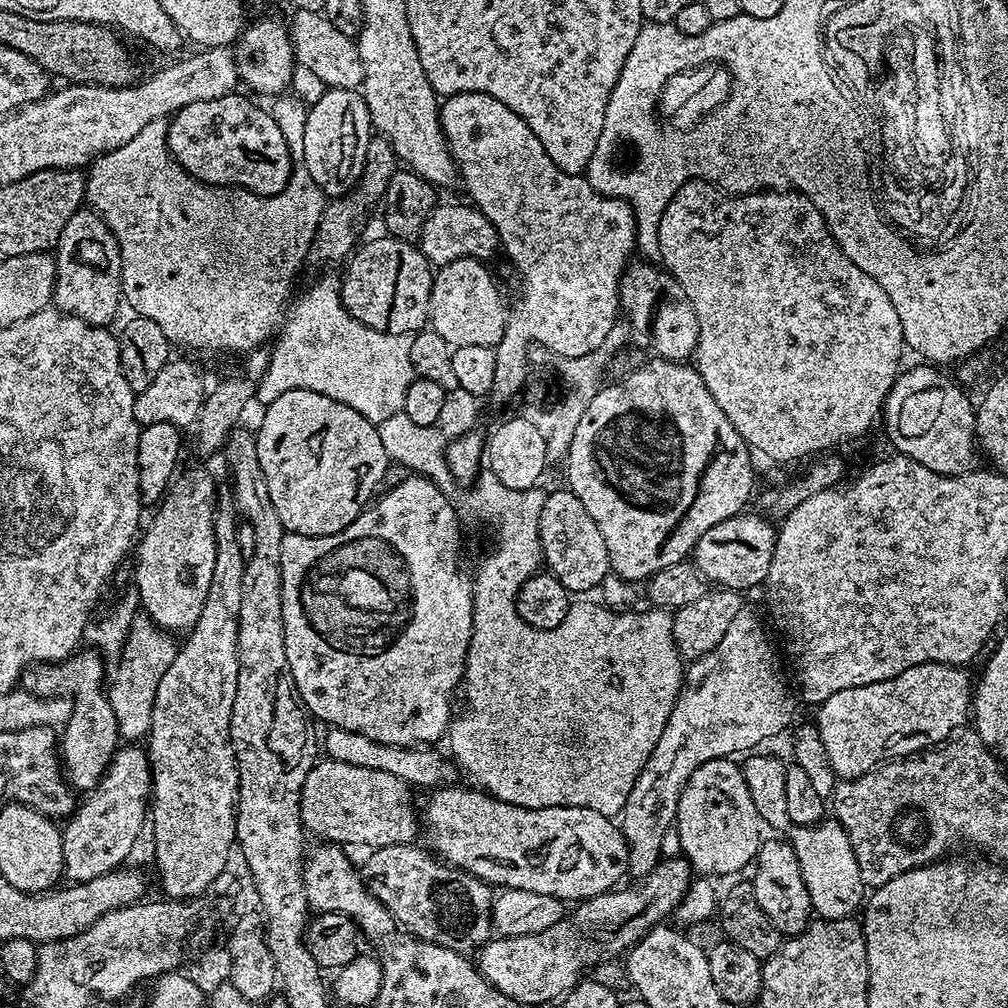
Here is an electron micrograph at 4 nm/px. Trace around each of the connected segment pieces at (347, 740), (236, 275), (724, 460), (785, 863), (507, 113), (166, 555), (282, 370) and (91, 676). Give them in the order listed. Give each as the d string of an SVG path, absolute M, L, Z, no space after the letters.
M331 727L328 730L326 740L322 746L326 748L325 755L334 761L347 762L352 766L361 766L367 769L385 770L388 774L394 774L400 777L409 785L430 786L437 788L453 785L457 780L457 767L449 760L442 759L431 747L411 746L399 748L394 744L384 744L374 742L373 739L363 737L362 734L356 734L353 731L342 730L341 728Z
M280 94L271 101L270 111L272 117L278 122L278 130L282 130L282 138L286 138L288 149L292 155L292 173L286 186L273 196L259 196L257 192L247 192L245 188L231 186L213 186L195 180L184 167L176 161L168 151L168 123L165 119L150 122L150 126L142 126L130 142L118 146L112 152L96 157L86 172L86 186L84 195L86 204L91 211L96 212L106 222L106 226L114 234L120 247L120 290L122 300L133 309L135 315L150 318L150 322L158 322L162 326L162 334L166 334L169 345L181 344L184 348L205 348L208 352L240 352L247 354L253 348L259 348L265 343L264 339L280 324L280 315L292 296L292 283L304 264L304 259L309 259L312 250L312 239L316 236L318 224L324 213L326 197L318 182L310 178L310 170L304 162L304 139L306 138L306 118L309 105L305 104L295 94Z
M714 442L716 448L710 448L706 464L702 466L700 472L706 472L704 484L702 484L702 494L696 498L694 508L686 516L686 520L680 524L680 528L674 532L674 536L668 540L668 546L664 548L662 554L656 554L660 560L660 566L674 566L675 563L687 561L695 553L698 538L710 530L710 526L718 526L718 522L726 522L731 516L741 515L748 504L748 499L752 496L752 475L754 474L754 460L751 455L746 457L746 466L738 468L736 452L734 454L716 454L722 442Z
M784 838L772 839L776 840L765 839L761 843L760 851L756 853L754 861L756 873L750 877L750 883L758 906L766 910L766 918L770 918L770 922L774 922L774 926L778 926L778 930L785 937L797 936L798 933L808 929L814 916L810 896L791 843Z
M463 92L447 97L440 104L440 128L444 131L444 141L448 144L448 151L452 153L452 158L458 165L458 176L462 184L464 180L464 188L469 196L467 199L479 208L480 213L496 228L502 252L512 259L512 264L516 267L517 274L520 275L520 292L524 296L518 297L514 302L511 301L506 334L502 343L496 346L496 351L510 352L512 356L516 356L516 352L528 352L531 344L541 344L554 352L564 353L570 358L578 358L579 355L598 349L621 315L620 276L630 263L628 255L636 248L636 219L628 201L618 200L614 196L603 196L601 192L592 189L583 175L571 176L558 166L554 166L546 150L542 150L542 142L538 142L534 130L530 130L528 123L518 114L514 114L510 106L502 106L502 102L498 102L498 98L490 94Z
M200 468L183 472L173 479L170 491L155 509L157 512L152 525L143 529L135 549L139 603L159 628L172 634L183 633L198 618L204 596L208 593L208 579L214 570L216 549L212 499L217 495L218 487L211 474Z
M335 279L320 280L309 292L301 294L292 317L285 322L284 329L276 340L276 345L271 345L268 372L262 381L263 391L259 393L258 400L261 400L261 405L267 406L274 402L274 398L286 394L286 390L314 390L318 394L326 394L326 398L334 398L334 402L350 406L350 410L358 410L362 418L379 426L386 418L404 411L406 390L414 379L410 366L411 341L411 335L399 336L362 326L362 322L355 320L342 306L339 283Z
M76 654L65 661L35 665L21 676L21 689L29 695L51 699L52 696L75 696L76 706L60 736L60 757L69 785L82 792L94 788L101 779L120 739L117 719L105 691L100 688L104 670L99 655Z

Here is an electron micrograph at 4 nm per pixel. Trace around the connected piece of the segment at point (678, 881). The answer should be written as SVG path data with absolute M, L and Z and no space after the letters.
M664 858L656 865L653 872L639 881L637 888L617 887L610 892L603 892L592 896L589 900L575 905L576 913L572 916L572 928L580 936L572 936L568 940L567 923L561 922L555 928L542 930L538 934L525 936L496 936L489 939L483 948L479 949L478 967L480 973L496 987L499 992L506 994L506 998L514 998L526 1006L532 1004L548 1004L559 1001L576 984L580 983L589 966L595 966L609 958L616 958L619 954L627 953L644 935L657 927L661 922L675 913L682 902L688 888L694 881L691 864L683 858Z

